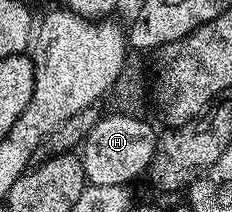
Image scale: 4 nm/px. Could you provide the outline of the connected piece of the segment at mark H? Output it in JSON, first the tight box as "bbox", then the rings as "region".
{"bbox":[80,115,158,187],"region":[[[128,115],[102,116],[98,124],[84,140],[83,151],[80,154],[81,165],[85,168],[85,180],[90,185],[99,187],[115,187],[116,185],[129,185],[137,176],[144,174],[153,162],[153,153],[157,149],[158,130],[148,125],[148,120]]]}

